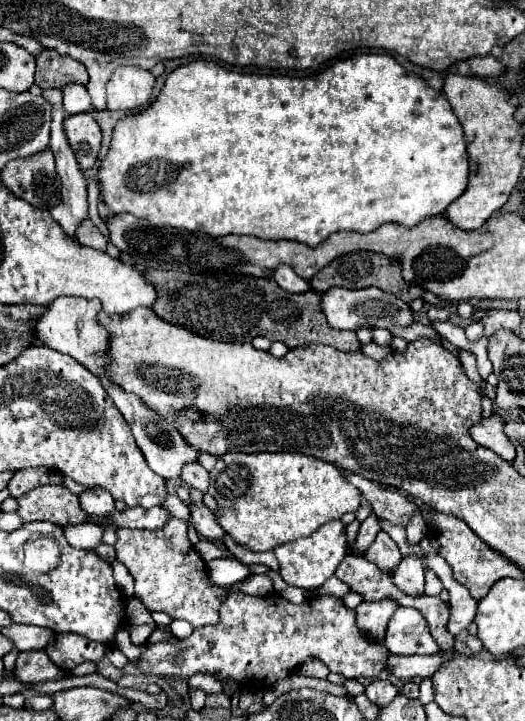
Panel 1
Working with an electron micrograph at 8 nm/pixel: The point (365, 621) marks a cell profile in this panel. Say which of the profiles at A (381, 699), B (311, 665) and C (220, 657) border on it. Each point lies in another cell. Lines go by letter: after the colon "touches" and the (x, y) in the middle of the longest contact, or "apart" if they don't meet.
A: apart
B: apart
C: touches (362, 633)

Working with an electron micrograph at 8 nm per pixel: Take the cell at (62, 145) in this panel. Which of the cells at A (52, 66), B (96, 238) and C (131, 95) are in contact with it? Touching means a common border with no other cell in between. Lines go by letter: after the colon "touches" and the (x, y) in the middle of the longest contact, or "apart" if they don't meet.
A: apart
B: touches (79, 226)
C: apart

